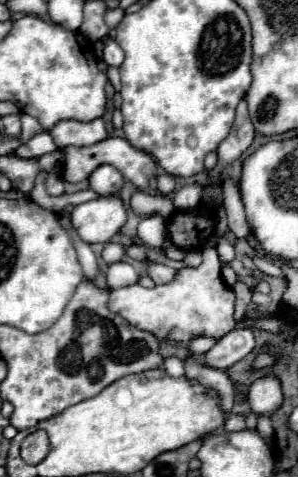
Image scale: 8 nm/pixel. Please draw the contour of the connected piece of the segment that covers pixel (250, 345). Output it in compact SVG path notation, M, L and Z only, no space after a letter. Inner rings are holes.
M232 329L228 335L218 339L218 343L204 355L204 365L212 369L228 369L254 349L254 335L250 329Z

